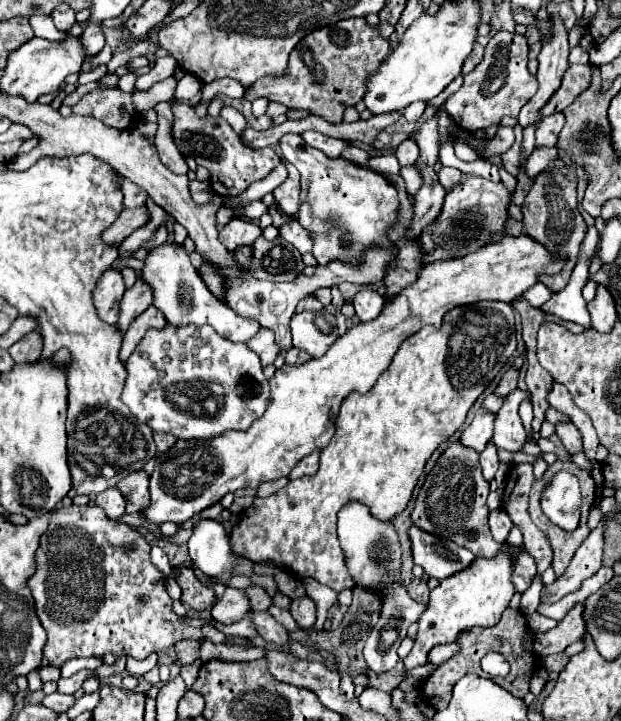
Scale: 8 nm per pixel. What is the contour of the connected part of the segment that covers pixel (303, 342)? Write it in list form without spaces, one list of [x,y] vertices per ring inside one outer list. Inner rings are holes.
[[[295,313],[291,319],[291,333],[293,333],[293,347],[307,351],[311,357],[323,357],[327,353],[327,349],[335,343],[335,339],[339,337],[337,325],[331,317],[331,325],[329,325],[329,333],[323,333],[317,327],[317,313]]]

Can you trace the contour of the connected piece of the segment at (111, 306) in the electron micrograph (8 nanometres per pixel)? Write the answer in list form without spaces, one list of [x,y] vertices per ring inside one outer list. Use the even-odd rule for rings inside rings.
[[[109,269],[103,273],[95,287],[95,307],[105,323],[115,325],[119,319],[119,307],[125,293],[125,281],[119,269]]]

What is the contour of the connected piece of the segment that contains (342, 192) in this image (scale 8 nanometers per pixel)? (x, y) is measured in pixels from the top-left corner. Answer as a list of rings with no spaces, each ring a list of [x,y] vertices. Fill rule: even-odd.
[[[295,133],[283,135],[279,143],[283,157],[301,173],[301,205],[297,221],[311,235],[313,257],[319,265],[331,261],[363,265],[369,249],[393,249],[387,231],[399,219],[399,193],[385,175],[343,157],[331,159],[323,155],[323,151],[307,147],[303,137]]]

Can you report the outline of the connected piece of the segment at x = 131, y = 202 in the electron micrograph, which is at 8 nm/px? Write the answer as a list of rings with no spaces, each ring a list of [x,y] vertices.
[[[121,179],[121,187],[123,187],[123,195],[125,195],[125,199],[123,199],[125,207],[135,209],[135,207],[147,203],[147,199],[149,199],[147,191],[143,191],[141,187],[137,187],[135,183],[131,183],[127,179]]]

